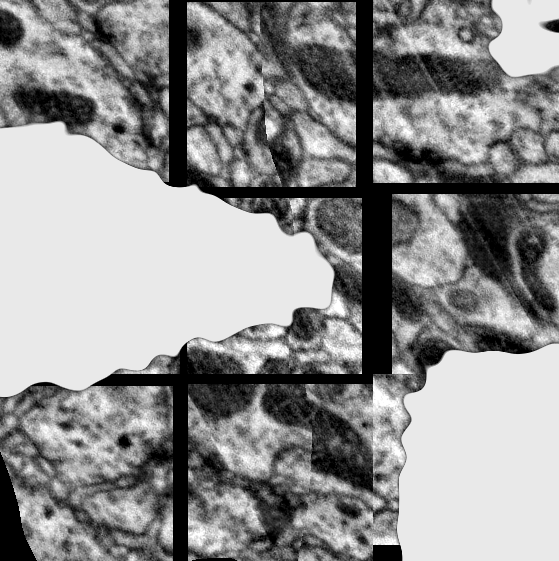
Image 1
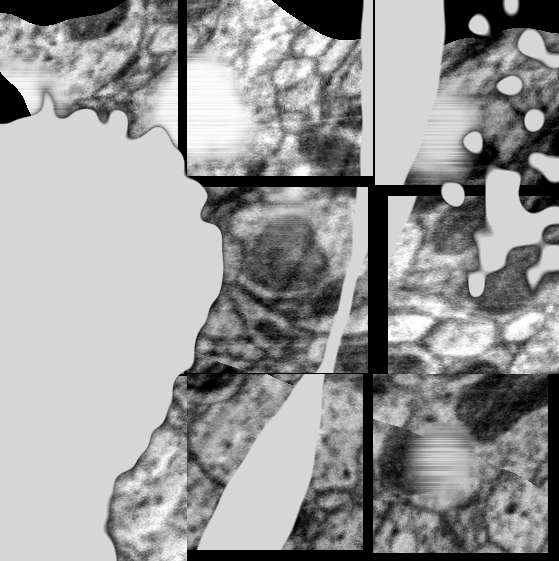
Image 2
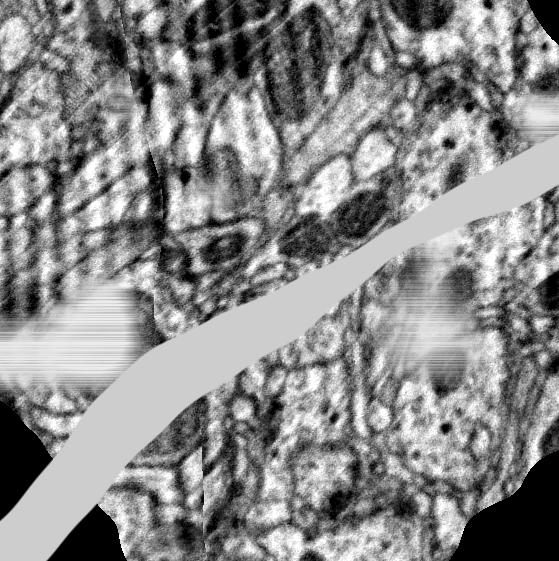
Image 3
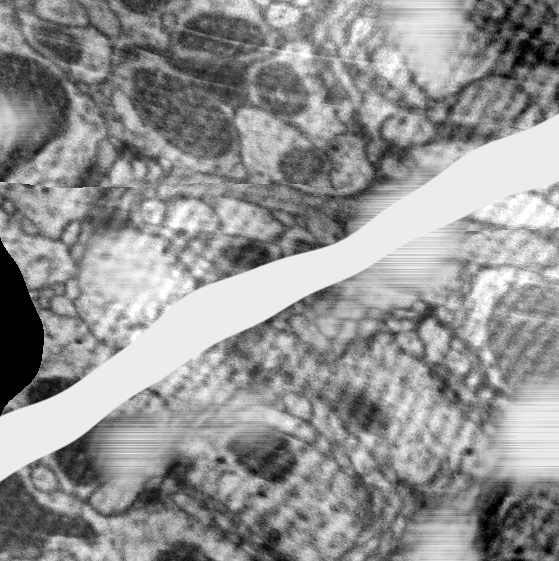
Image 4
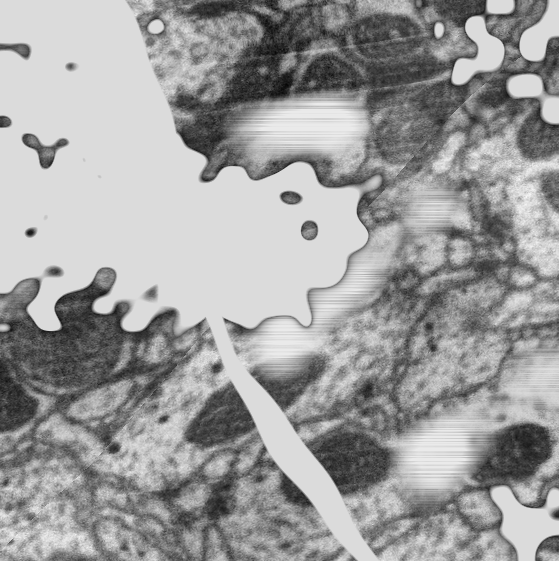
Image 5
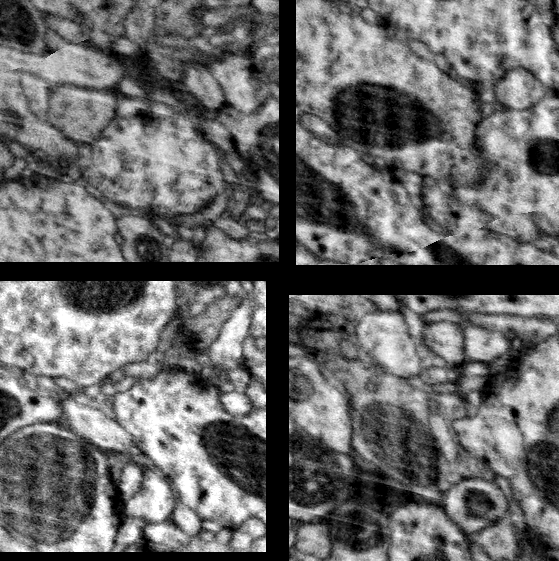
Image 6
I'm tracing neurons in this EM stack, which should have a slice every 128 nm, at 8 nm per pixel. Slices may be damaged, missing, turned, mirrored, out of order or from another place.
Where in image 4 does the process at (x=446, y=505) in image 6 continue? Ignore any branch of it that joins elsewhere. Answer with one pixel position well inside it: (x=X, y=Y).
(x=85, y=53)

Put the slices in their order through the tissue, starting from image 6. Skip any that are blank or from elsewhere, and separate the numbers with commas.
6, 5, 4, 3, 2, 1

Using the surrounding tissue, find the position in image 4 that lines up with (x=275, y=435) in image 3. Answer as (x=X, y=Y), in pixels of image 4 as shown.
(x=447, y=406)

